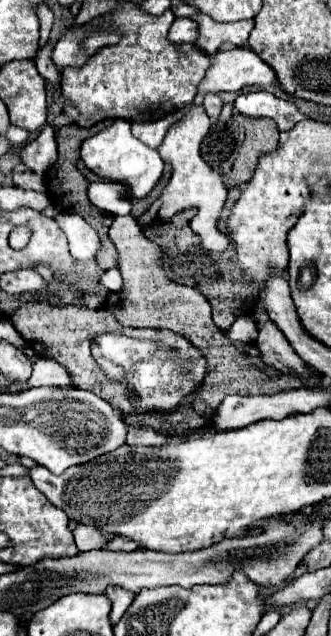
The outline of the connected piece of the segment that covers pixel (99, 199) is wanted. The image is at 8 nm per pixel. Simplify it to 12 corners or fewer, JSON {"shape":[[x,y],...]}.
{"shape":[[92,182],[88,198],[112,216],[130,214],[122,184]]}

